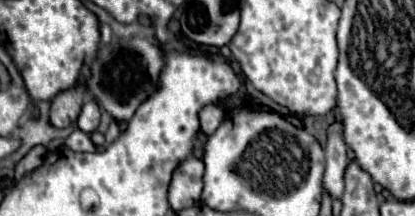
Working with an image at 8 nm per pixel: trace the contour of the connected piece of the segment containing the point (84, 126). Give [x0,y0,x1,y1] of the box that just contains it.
[77,97,101,133]

